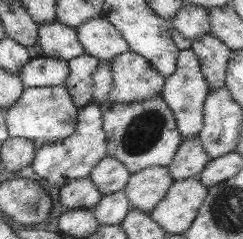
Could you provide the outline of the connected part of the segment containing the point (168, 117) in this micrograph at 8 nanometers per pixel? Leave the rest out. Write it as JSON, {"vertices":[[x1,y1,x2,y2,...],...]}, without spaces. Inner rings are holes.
{"vertices":[[160,96,127,104,105,101,99,107,107,139,106,154,118,160,129,175,151,166,167,167,172,161,183,139,171,109]]}

